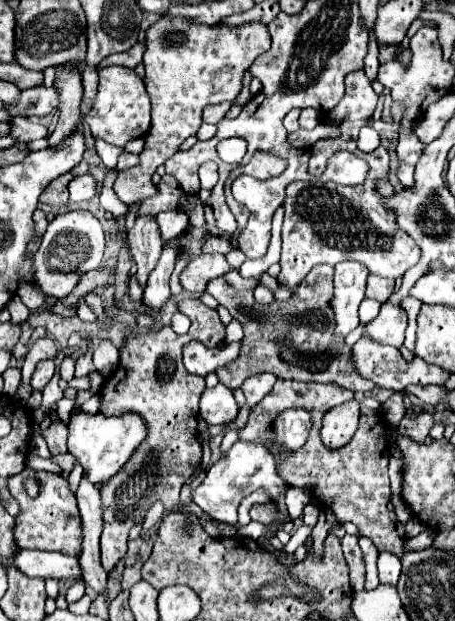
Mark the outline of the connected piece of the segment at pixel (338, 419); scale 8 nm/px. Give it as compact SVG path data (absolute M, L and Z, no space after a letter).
M351 399L343 405L329 409L323 417L323 427L321 427L323 445L331 449L345 447L353 439L357 431L357 423L359 423L359 401L357 399Z

